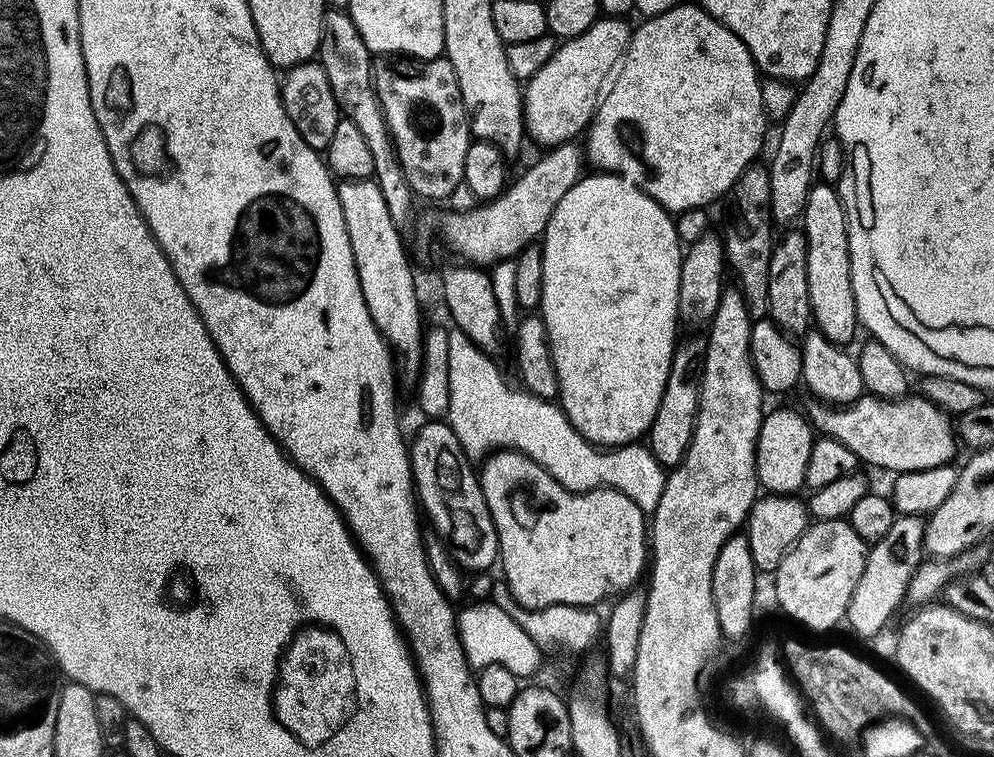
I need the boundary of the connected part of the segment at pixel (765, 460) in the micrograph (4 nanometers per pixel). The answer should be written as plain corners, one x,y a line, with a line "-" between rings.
776,408
765,415
760,424
760,437
756,443
756,478
765,493
774,496
790,496
805,487
806,462
810,462
810,450
814,429
805,413
791,412
788,408

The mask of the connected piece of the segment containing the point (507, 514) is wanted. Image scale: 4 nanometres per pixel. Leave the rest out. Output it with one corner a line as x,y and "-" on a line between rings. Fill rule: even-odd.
497,450
483,461
479,469
480,485
482,494
486,498
486,506
494,518
496,533
500,539
500,554
498,557
499,567
504,567
502,579
508,584
512,597
523,608
538,609
555,604
568,604
579,606
596,606
599,600
604,600
607,596
611,598
619,597
621,594
629,591
637,583
640,575
645,575
646,561
650,556
650,532
646,527
646,513
639,508
630,497
620,493
614,488
595,488
590,492
569,492
563,488
555,478
538,462
534,462
529,456
515,450

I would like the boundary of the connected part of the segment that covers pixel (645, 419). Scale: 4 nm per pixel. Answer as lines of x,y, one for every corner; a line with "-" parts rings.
611,174
581,175
580,181
570,190
562,202
550,214
548,225
542,237
542,298
538,315
548,331
548,345
552,347
552,361
556,367
556,377
560,383
558,403
585,440
597,446
619,446
639,441
654,422
658,406
668,385
668,375
672,372
672,358
676,355
676,324
680,320
680,261
682,245
676,233
676,221
665,212
662,205
651,200
638,186
628,180

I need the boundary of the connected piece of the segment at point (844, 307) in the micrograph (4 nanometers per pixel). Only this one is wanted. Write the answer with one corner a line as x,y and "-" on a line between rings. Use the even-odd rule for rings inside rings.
823,182
813,183
810,194
806,198
806,206
802,213
802,231
808,242
808,258
806,264
807,281
810,282
810,306
815,327
823,333
832,344
848,346
856,336
856,328
861,327
856,313
856,299
852,285
852,263
850,262
850,242
848,241
848,214
844,210
844,201
833,185

